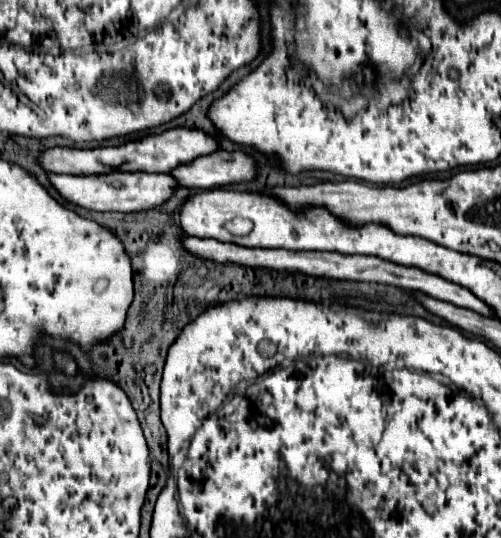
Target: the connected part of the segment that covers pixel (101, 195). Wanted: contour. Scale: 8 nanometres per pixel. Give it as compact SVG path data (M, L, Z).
M108 172L108 174L90 174L90 176L66 176L66 174L48 174L52 188L66 200L86 210L96 212L138 212L156 208L166 202L172 192L178 188L176 180L170 180L168 174L148 174L148 172Z

